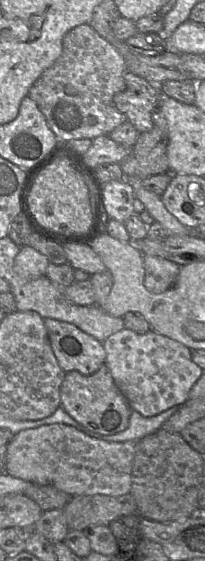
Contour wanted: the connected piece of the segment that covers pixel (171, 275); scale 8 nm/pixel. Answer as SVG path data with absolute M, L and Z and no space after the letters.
M143 255L144 285L153 293L161 293L172 287L178 277L180 266L167 259Z

